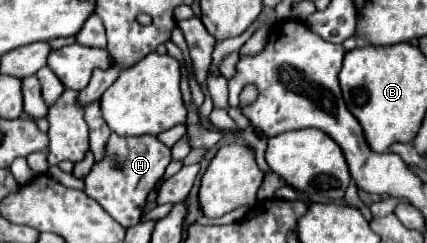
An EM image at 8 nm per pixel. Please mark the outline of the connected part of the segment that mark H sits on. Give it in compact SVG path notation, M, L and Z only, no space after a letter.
M111 133L105 155L101 161L97 161L91 169L91 173L83 179L85 181L85 195L95 199L117 223L123 227L137 225L143 207L147 203L147 195L155 187L155 183L163 177L167 165L171 161L171 149L165 147L157 137L139 135L139 137L121 137L117 133Z

